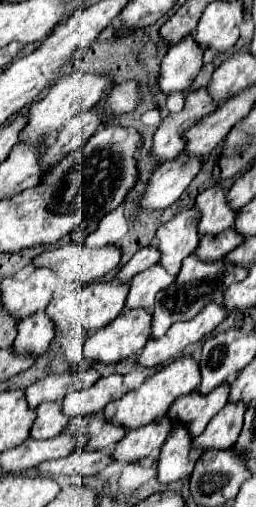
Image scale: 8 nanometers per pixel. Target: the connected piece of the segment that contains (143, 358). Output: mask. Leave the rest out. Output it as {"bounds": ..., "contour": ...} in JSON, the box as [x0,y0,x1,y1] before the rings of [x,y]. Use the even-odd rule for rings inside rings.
{"bounds":[138,303,226,367],"contour":[[[208,303],[190,321],[174,323],[166,335],[148,339],[144,351],[138,355],[138,363],[144,367],[158,367],[166,363],[168,359],[180,355],[186,345],[210,335],[224,317],[226,317],[226,307],[222,303]]]}

